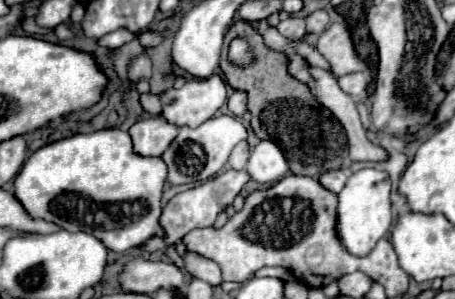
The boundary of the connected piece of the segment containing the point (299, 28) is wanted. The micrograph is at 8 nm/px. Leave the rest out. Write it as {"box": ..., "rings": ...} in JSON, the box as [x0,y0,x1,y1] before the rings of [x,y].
{"box":[280,17,306,41],"rings":[[[290,17],[286,21],[280,21],[280,33],[290,39],[290,41],[298,41],[306,35],[306,25],[304,25],[304,19],[296,19],[296,17]]]}

